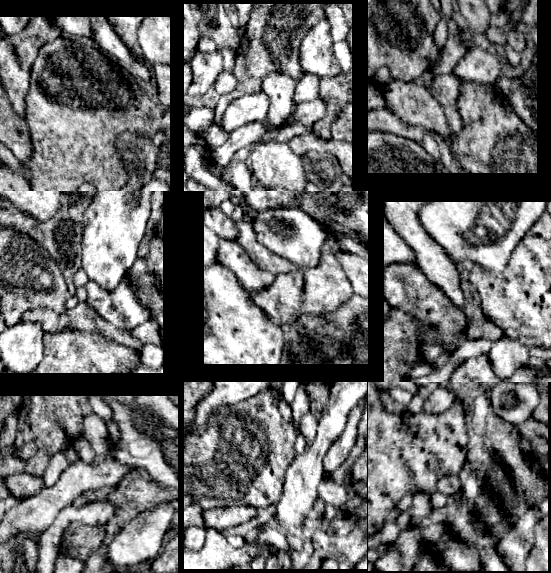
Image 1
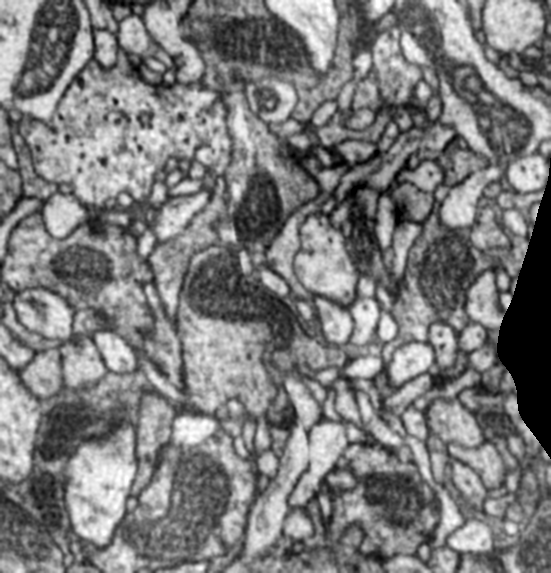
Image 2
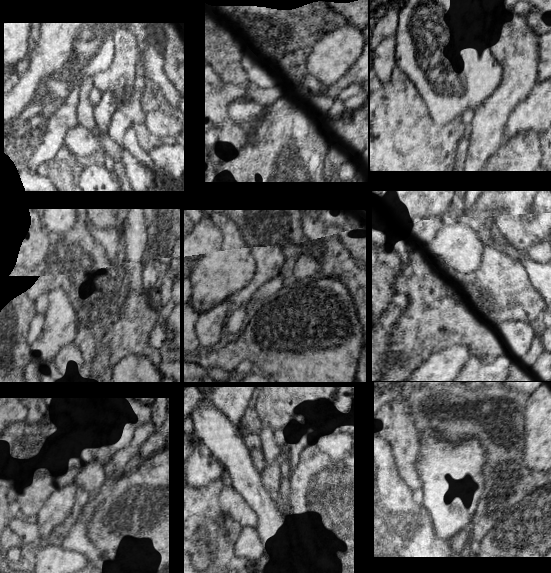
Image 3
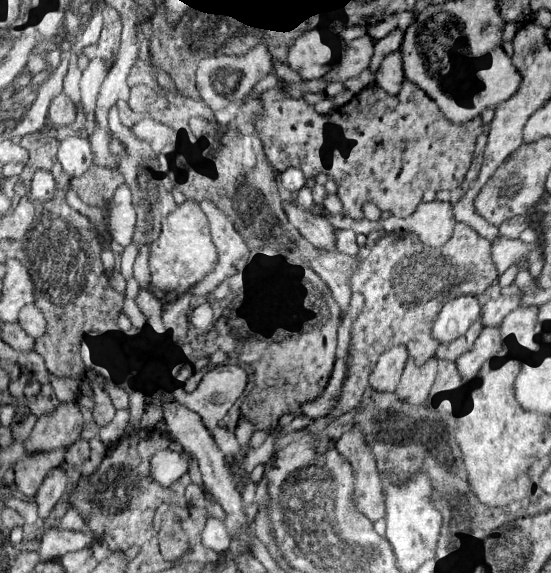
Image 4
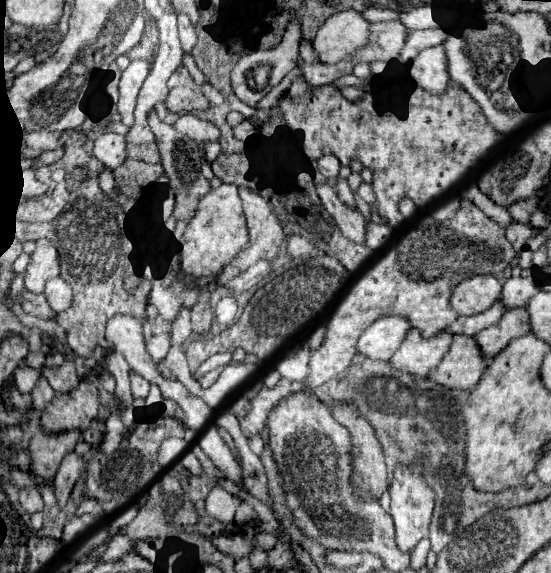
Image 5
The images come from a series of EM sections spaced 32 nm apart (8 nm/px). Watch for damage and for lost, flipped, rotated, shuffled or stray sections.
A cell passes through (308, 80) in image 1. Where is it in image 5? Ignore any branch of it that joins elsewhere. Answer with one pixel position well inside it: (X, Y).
(59, 294)

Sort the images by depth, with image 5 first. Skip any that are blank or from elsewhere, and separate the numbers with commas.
5, 4, 3, 2, 1

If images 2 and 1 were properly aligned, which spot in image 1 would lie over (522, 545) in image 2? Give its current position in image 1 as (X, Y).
(527, 79)

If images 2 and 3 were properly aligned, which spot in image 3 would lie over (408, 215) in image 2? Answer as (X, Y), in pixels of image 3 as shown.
(111, 221)

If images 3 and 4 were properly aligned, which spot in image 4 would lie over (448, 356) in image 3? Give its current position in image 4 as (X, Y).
(395, 354)

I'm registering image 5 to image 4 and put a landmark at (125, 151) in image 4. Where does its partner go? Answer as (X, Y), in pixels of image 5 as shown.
(164, 143)

